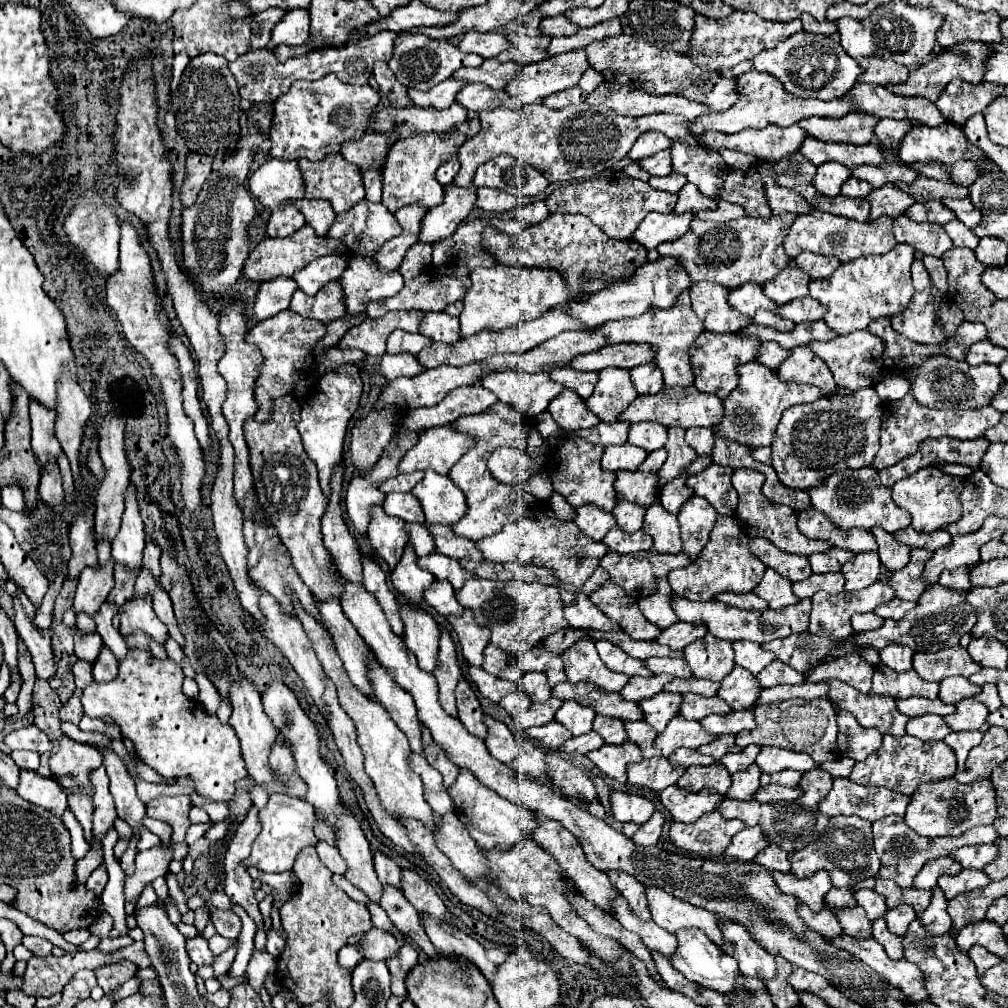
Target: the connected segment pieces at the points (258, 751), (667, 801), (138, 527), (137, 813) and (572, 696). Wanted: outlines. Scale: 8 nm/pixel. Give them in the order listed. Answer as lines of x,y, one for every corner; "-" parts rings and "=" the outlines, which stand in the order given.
246,678
238,680
236,684
232,684
230,688
230,700
232,700
232,718
230,718
230,726
236,730
236,736
240,738
240,744
242,744
242,754
244,754
244,762
246,762
246,770
248,774
256,780
256,782
264,782
268,784
268,788
272,788
272,792
284,792
284,794
290,794
290,796
296,796
296,798
304,798
304,780
300,780
298,776
292,776
292,780
288,780
288,788
284,788
280,784
280,778
270,770
268,766
268,754
272,750
272,746
276,744
278,740
278,732
276,728
272,726
272,720
264,714
264,708
262,708
262,700
260,700
260,694
256,692
254,684
=
668,786
658,794
662,806
678,822
692,822
704,812
712,812
722,798
716,792
684,792
678,786
=
134,486
128,490
126,498
126,510
122,516
122,528
112,542
112,558
118,564
124,564
128,570
140,570
142,568
142,550
146,544
144,536
144,524
138,512
138,502
134,494
=
108,750
104,754
104,766
110,778
110,794
114,796
118,816
130,824
134,836
140,836
140,826
146,816
146,806
136,796
134,780
130,778
124,762
118,758
114,750
=
560,682
552,688
552,694
560,700
574,700
582,706
592,708
596,714
620,718
624,722
628,720
642,720
642,712
636,706
636,702
626,702
620,694
610,694
592,682

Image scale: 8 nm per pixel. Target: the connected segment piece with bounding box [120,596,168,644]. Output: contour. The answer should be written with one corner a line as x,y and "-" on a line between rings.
150,596
130,600
124,606
124,612
122,612
122,618
120,618
120,634
126,638
134,630
146,632
158,644
166,644
166,640
168,640
166,626
156,618
156,614
152,610
152,598

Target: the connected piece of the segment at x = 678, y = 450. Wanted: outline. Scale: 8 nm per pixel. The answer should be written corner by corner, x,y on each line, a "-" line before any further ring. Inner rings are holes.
670,428
668,430
668,442
664,448
668,450
668,460
656,472
656,476
658,476
656,492
662,490
664,484
668,484
670,480
682,476
686,472
688,464
692,464
696,460
696,452
692,452
688,442
684,440
684,428

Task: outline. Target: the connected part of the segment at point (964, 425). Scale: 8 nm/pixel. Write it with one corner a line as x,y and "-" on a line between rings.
906,394
902,400
886,402
884,404
884,416
882,416
882,430
880,430
880,450
874,456
872,466
876,470
894,466
900,462
904,456
910,456
920,440
924,438
940,438
940,436
950,436
958,440
974,440
980,438
990,426
998,424
1002,412
996,412
992,406
978,408
972,412
940,412
940,410
930,410
920,404
916,404
914,396

